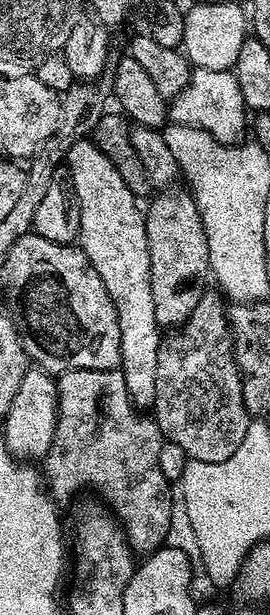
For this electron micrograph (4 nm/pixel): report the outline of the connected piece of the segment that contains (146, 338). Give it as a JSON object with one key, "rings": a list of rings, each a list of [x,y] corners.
{"rings":[[[94,140],[72,143],[64,165],[70,168],[68,180],[78,198],[77,244],[92,267],[96,267],[96,275],[100,275],[120,319],[120,368],[124,383],[128,383],[128,395],[139,410],[149,410],[156,399],[156,363],[164,333],[156,323],[156,303],[152,299],[143,206],[138,206],[139,198],[120,179],[120,171],[112,167],[112,159],[96,147]]]}

